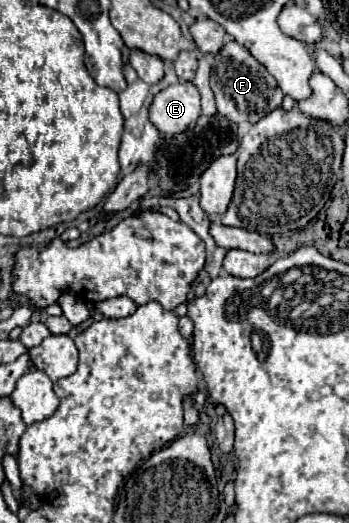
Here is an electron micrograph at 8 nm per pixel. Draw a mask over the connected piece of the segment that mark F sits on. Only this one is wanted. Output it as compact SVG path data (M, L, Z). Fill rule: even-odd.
M226 41L224 47L212 59L212 75L210 87L216 95L218 113L228 117L234 123L256 123L264 115L272 113L276 107L282 105L282 91L276 79L268 73L264 65L260 65L248 49L238 45L236 41Z

